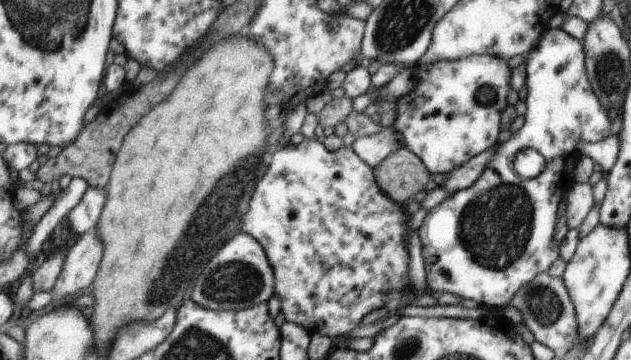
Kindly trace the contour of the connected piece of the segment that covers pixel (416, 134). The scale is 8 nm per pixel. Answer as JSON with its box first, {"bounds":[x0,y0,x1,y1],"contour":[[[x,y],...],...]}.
{"bounds":[394,55,510,174],"contour":[[[470,55],[456,61],[436,61],[414,69],[414,76],[414,89],[394,103],[394,128],[403,134],[403,145],[420,157],[430,174],[454,171],[496,143],[500,111],[506,107],[506,95],[510,91],[510,69],[500,55]]]}

